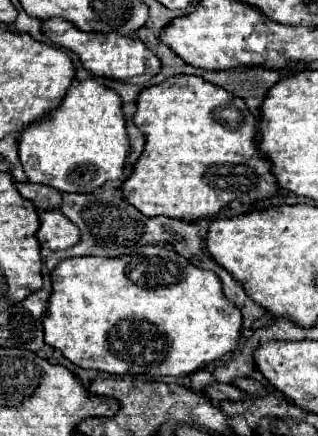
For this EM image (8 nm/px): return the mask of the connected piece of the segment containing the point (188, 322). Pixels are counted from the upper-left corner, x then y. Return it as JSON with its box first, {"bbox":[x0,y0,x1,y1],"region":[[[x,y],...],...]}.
{"bbox":[42,245,242,377],"region":[[[148,245],[144,247],[144,255],[122,255],[114,259],[106,257],[70,257],[62,259],[52,273],[52,295],[48,301],[48,311],[42,319],[44,325],[44,339],[48,345],[60,349],[68,361],[84,369],[98,369],[112,375],[150,375],[150,377],[164,377],[164,375],[192,375],[206,365],[220,361],[224,355],[234,351],[240,341],[242,333],[242,313],[236,305],[228,303],[226,295],[222,293],[222,283],[216,273],[200,269],[192,265],[186,257],[178,255],[172,247],[166,245]]]}

